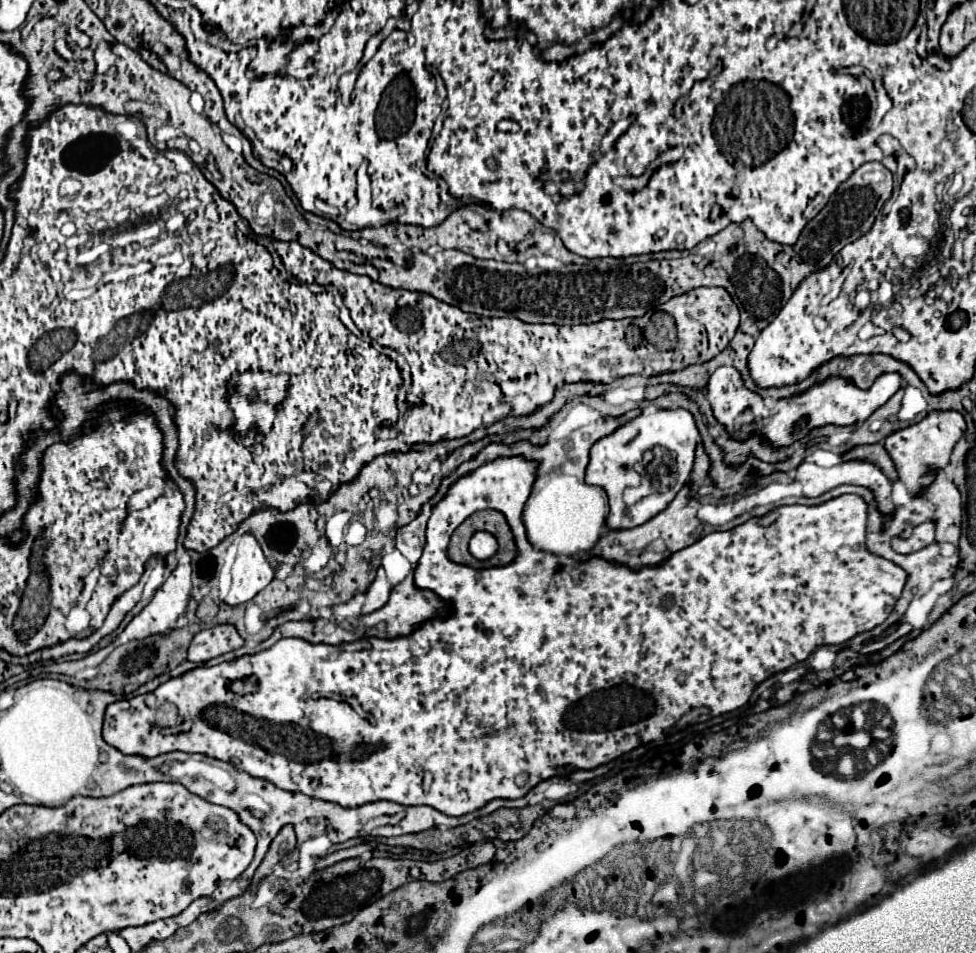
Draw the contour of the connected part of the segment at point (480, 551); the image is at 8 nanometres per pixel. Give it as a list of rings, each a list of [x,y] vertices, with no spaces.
[[[486,531],[476,533],[470,539],[470,553],[476,559],[488,559],[488,557],[492,557],[496,553],[496,539],[490,533],[486,533]]]

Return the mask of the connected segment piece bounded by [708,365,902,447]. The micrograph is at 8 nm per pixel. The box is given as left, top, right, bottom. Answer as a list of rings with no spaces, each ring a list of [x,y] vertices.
[[[718,367],[708,383],[708,401],[716,413],[722,413],[722,423],[728,431],[736,435],[744,435],[746,431],[758,431],[766,439],[770,439],[774,445],[792,445],[796,439],[802,439],[810,429],[822,427],[828,423],[834,425],[852,425],[866,421],[880,405],[884,405],[898,389],[902,387],[902,379],[898,373],[882,373],[876,377],[874,385],[864,391],[858,389],[852,379],[832,375],[824,383],[814,383],[808,391],[790,397],[790,399],[778,399],[778,405],[774,409],[766,409],[762,403],[762,397],[748,387],[744,387],[740,371],[734,367]]]

